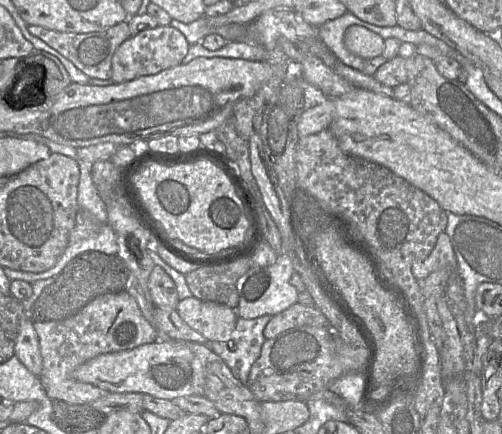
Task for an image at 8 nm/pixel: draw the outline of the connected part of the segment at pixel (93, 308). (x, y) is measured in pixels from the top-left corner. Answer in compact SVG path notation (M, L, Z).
M125 290L101 295L75 315L64 320L34 322L42 357L39 380L47 396L73 404L90 404L108 391L73 378L74 370L88 360L106 353L132 350L156 341L156 329L142 315L136 300Z

